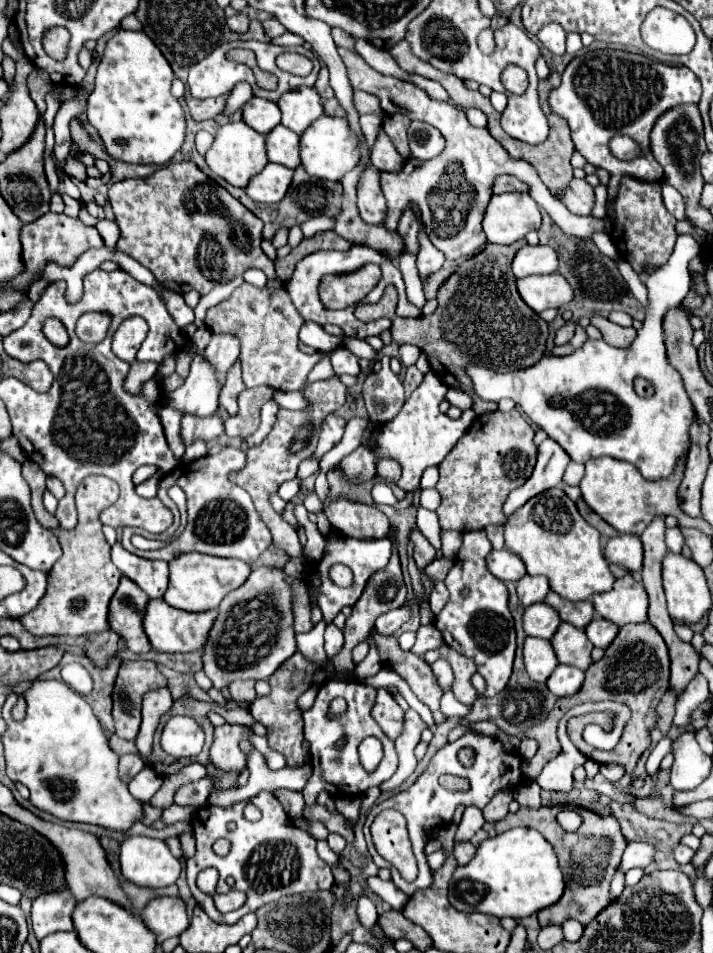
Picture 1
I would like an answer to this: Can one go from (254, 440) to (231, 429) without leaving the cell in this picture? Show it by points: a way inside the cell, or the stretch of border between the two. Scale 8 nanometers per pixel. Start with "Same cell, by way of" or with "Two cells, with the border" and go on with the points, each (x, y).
Two cells, with the border (245, 439), (254, 434), (258, 429), (261, 422), (262, 406), (273, 399)

